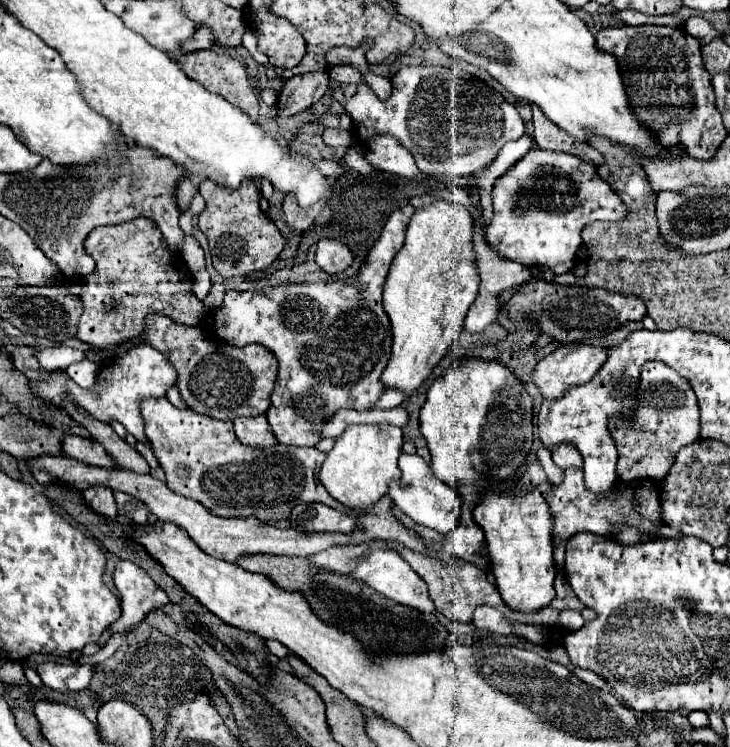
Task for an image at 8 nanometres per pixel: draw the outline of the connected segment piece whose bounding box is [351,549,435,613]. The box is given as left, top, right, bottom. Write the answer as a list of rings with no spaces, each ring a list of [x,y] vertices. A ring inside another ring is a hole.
[[[377,549],[377,551],[373,551],[365,561],[361,561],[357,565],[357,569],[351,573],[351,577],[365,581],[371,589],[375,589],[377,593],[381,593],[387,599],[393,599],[401,605],[415,607],[423,613],[435,613],[435,605],[433,605],[433,601],[427,593],[427,583],[423,579],[419,579],[419,575],[409,567],[409,563],[395,549]]]

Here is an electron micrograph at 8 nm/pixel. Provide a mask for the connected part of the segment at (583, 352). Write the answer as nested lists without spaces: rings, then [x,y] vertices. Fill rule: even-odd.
[[[565,345],[555,349],[535,365],[531,373],[531,381],[537,385],[543,399],[555,401],[561,399],[561,395],[565,395],[569,387],[579,387],[589,383],[593,375],[599,371],[599,367],[605,363],[605,359],[607,359],[607,349],[597,349],[589,345]]]

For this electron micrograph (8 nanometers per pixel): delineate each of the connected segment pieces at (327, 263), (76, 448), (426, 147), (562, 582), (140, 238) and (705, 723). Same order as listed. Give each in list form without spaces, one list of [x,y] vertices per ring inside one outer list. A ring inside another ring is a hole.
[[[321,239],[317,243],[317,253],[315,253],[315,261],[317,265],[329,273],[343,273],[347,267],[351,267],[353,263],[353,253],[351,249],[339,241],[339,239]]]
[[[69,435],[63,441],[63,451],[67,457],[77,459],[87,465],[97,465],[97,467],[107,467],[107,469],[115,467],[115,461],[111,457],[107,457],[107,451],[103,449],[103,445],[93,439]]]
[[[335,65],[329,69],[331,79],[339,83],[355,83],[357,93],[351,99],[341,99],[341,105],[353,119],[357,135],[361,141],[369,141],[373,135],[393,135],[403,147],[411,151],[417,161],[417,167],[427,175],[471,175],[479,169],[485,169],[501,151],[507,141],[515,141],[523,135],[523,121],[515,105],[507,103],[497,91],[493,91],[483,81],[465,81],[455,79],[455,73],[447,67],[401,67],[393,77],[393,93],[387,101],[381,101],[373,95],[371,87],[363,83],[359,69],[349,65]]]
[[[563,575],[555,577],[555,591],[557,591],[557,597],[551,603],[553,609],[557,609],[557,611],[563,611],[563,609],[583,611],[585,609],[585,605],[575,597],[575,593],[571,591],[571,587],[569,587],[569,583],[567,583],[567,579]]]
[[[147,217],[131,219],[127,223],[119,225],[105,225],[97,227],[87,239],[85,239],[85,251],[95,259],[95,271],[83,279],[83,292],[80,299],[83,301],[83,315],[79,319],[79,331],[77,337],[97,349],[107,349],[107,347],[119,347],[133,337],[139,337],[145,327],[147,315],[165,315],[173,319],[175,323],[189,323],[197,325],[199,319],[205,313],[203,303],[195,297],[193,293],[193,279],[191,271],[187,269],[181,253],[171,251],[163,243],[161,231],[155,227],[155,221]]]
[[[695,711],[695,713],[689,713],[687,715],[689,723],[695,727],[695,729],[701,729],[701,727],[709,727],[709,715],[703,713],[703,711]]]

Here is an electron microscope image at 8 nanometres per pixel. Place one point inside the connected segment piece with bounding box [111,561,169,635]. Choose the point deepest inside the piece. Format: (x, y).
(139, 595)

